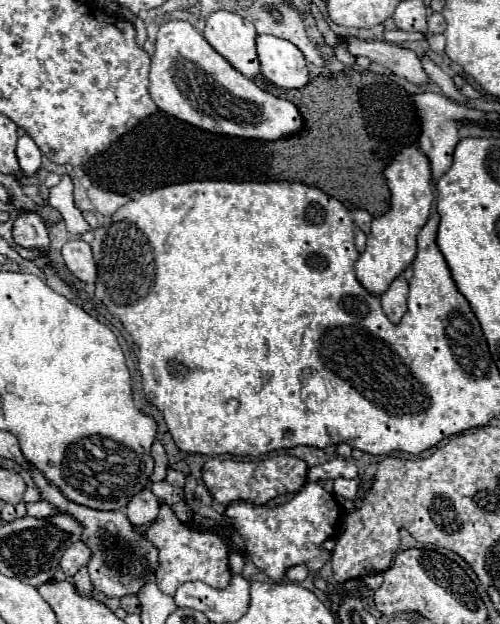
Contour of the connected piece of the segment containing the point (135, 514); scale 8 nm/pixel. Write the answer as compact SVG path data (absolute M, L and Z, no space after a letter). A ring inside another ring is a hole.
M143 489L139 495L135 495L131 501L129 501L129 507L127 507L127 517L133 525L141 527L141 525L151 525L155 521L159 513L159 501L151 489Z

